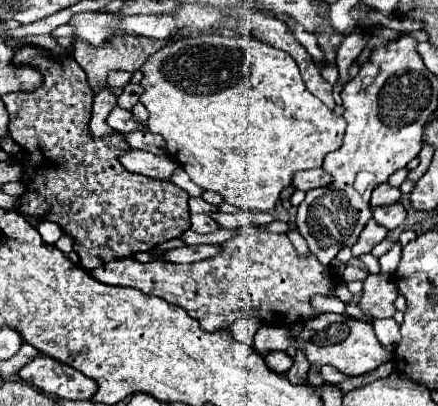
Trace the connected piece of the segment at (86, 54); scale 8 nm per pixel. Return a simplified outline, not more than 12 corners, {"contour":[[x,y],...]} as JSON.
{"contour":[[118,34],[106,46],[74,38],[94,92],[106,88],[110,70],[136,72],[170,44]]}

